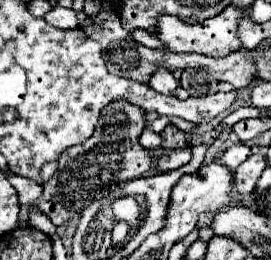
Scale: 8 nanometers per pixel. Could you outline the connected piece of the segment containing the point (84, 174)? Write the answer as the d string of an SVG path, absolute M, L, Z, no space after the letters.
M116 99L114 103L108 103L104 109L102 109L102 115L98 119L98 129L94 131L94 135L86 141L86 143L80 143L76 147L70 147L62 153L60 157L60 165L56 169L56 173L50 177L50 181L46 181L42 185L42 195L36 199L34 203L34 209L44 213L54 225L62 225L64 221L68 221L74 213L80 213L84 207L88 207L94 199L102 197L104 191L108 191L112 185L118 185L118 183L124 183L124 181L130 181L130 179L136 179L136 177L142 177L144 171L148 171L148 167L152 165L152 159L150 159L150 151L146 151L140 143L138 143L138 137L144 129L144 115L146 111L126 99Z

